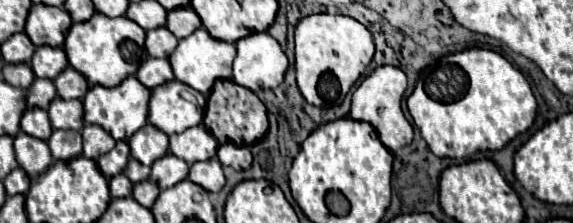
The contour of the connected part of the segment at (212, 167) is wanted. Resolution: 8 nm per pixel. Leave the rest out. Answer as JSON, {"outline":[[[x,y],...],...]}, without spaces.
{"outline":[[[218,158],[194,162],[190,166],[188,178],[208,192],[220,192],[224,186],[224,172],[222,172],[222,164],[218,162]]]}

